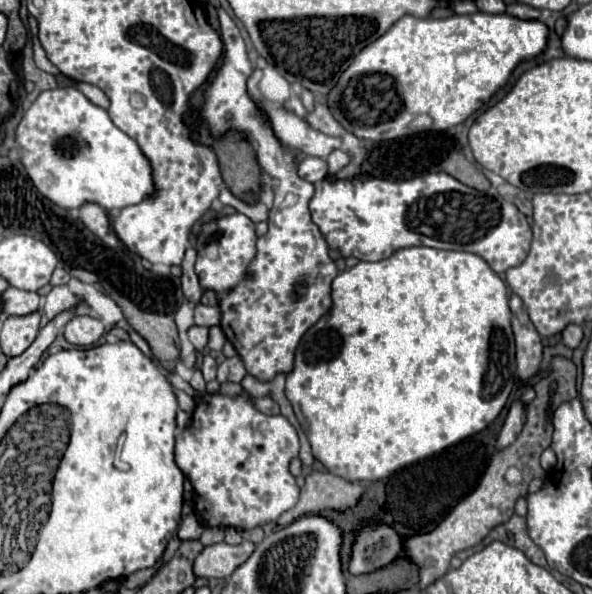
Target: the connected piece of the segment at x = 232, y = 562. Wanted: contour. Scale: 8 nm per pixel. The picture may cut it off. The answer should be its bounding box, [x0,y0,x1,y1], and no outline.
[193,541,255,577]

